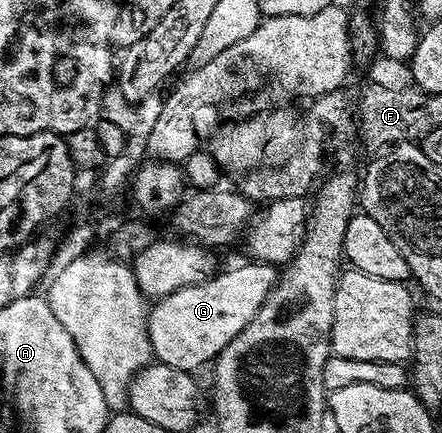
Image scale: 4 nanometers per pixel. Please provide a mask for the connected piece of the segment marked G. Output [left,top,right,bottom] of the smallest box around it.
[147,261,277,372]

